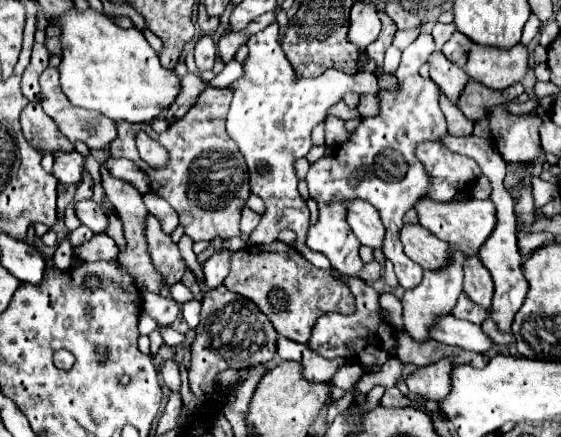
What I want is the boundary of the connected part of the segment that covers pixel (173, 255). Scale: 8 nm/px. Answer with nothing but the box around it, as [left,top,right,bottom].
[145,214,187,286]

